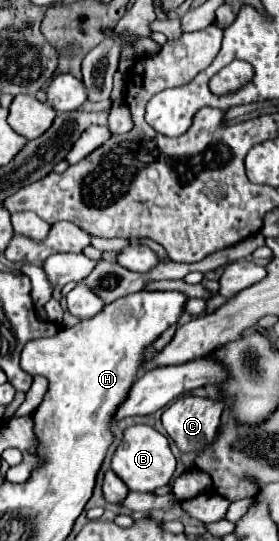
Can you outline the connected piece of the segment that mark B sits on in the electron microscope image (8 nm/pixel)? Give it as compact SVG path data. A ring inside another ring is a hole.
M134 424L126 428L112 456L112 470L128 486L128 490L136 490L136 492L154 492L156 488L166 486L174 474L174 468L176 468L176 460L168 446L166 436L146 424Z

